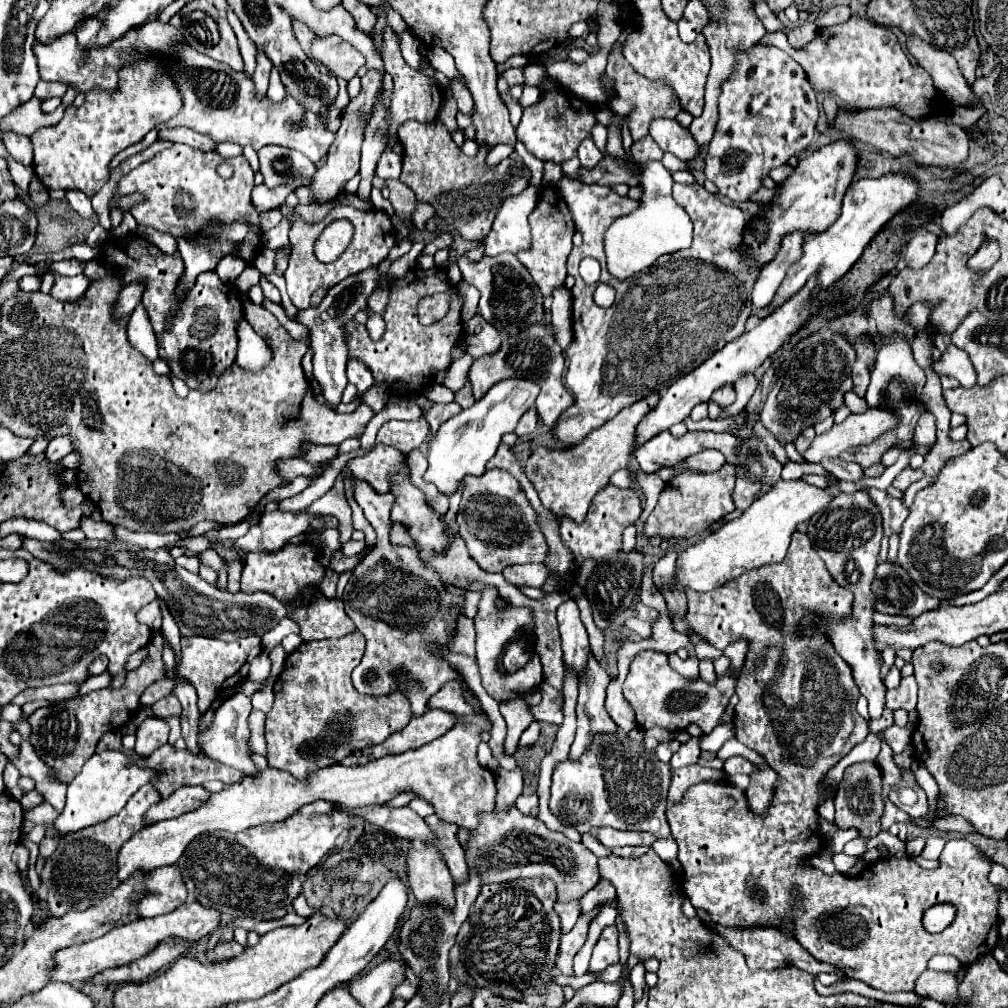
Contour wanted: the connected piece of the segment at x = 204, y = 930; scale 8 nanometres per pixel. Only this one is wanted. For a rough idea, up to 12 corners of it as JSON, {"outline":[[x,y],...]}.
{"outline":[[200,903],[118,925],[54,953],[52,981],[80,983],[176,935],[212,935],[222,913]]}

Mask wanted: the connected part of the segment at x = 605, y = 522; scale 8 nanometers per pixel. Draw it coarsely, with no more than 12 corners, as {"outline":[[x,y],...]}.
{"outline":[[606,485],[582,523],[558,521],[574,565],[610,559],[642,507],[634,489]]}

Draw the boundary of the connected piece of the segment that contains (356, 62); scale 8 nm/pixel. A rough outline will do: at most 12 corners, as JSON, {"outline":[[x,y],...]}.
{"outline":[[338,35],[316,37],[310,55],[350,81],[364,57]]}

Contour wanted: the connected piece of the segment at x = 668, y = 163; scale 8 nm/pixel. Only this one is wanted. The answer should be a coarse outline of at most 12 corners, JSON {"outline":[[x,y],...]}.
{"outline":[[664,153],[662,163],[670,173],[688,171],[682,163],[672,153]]}

